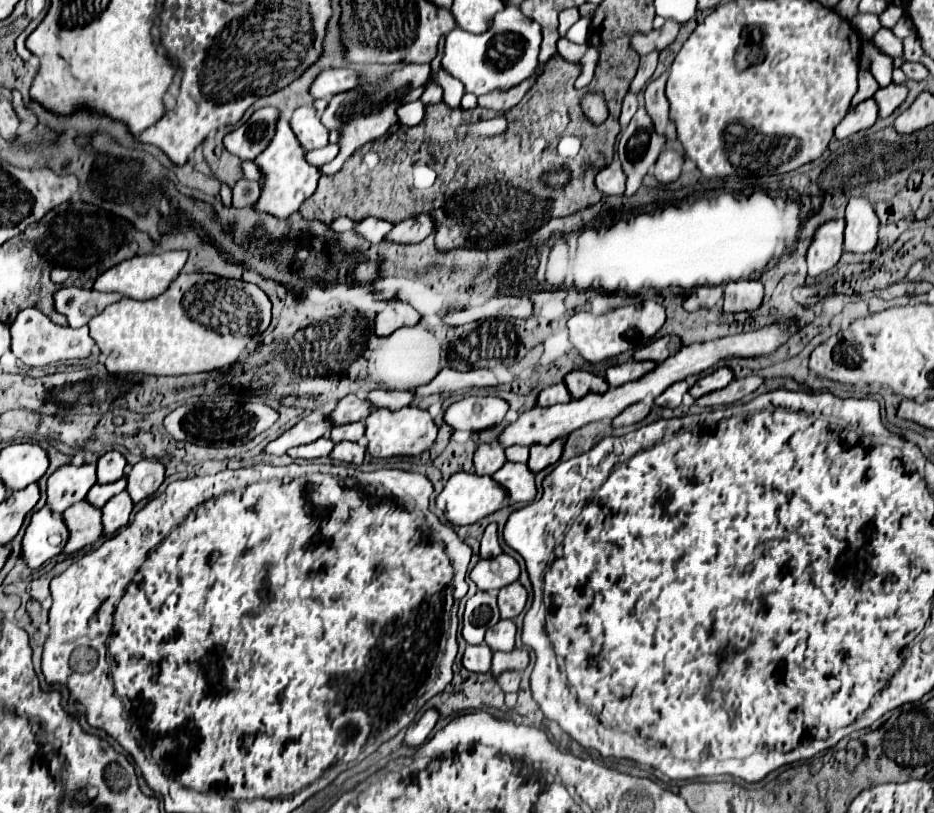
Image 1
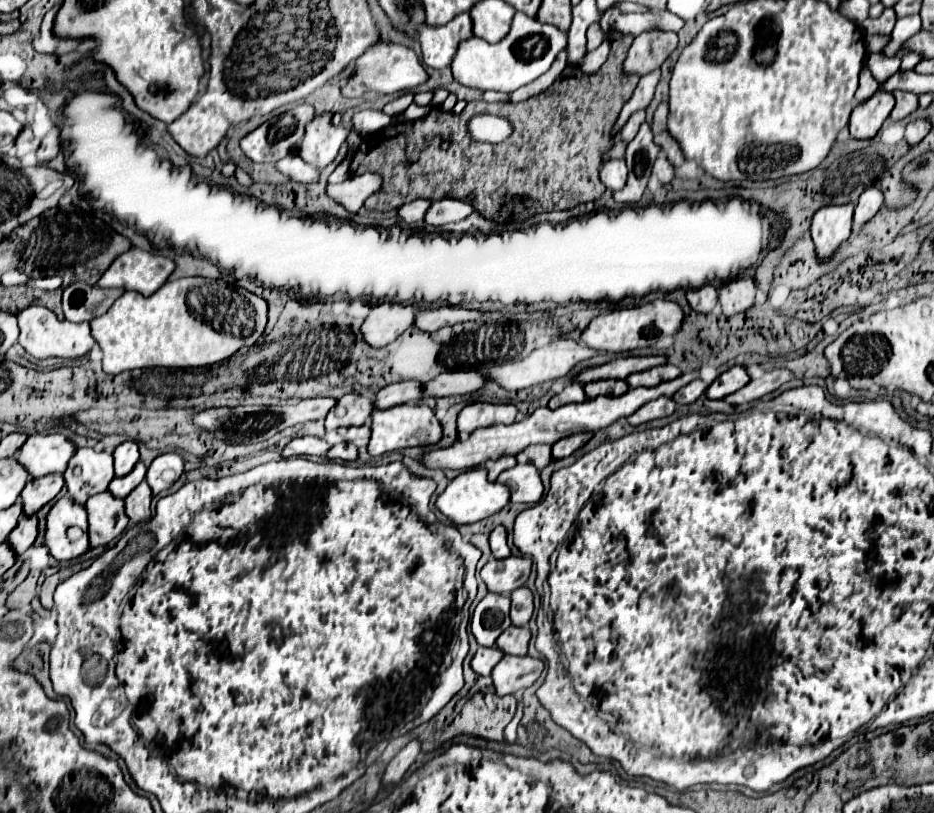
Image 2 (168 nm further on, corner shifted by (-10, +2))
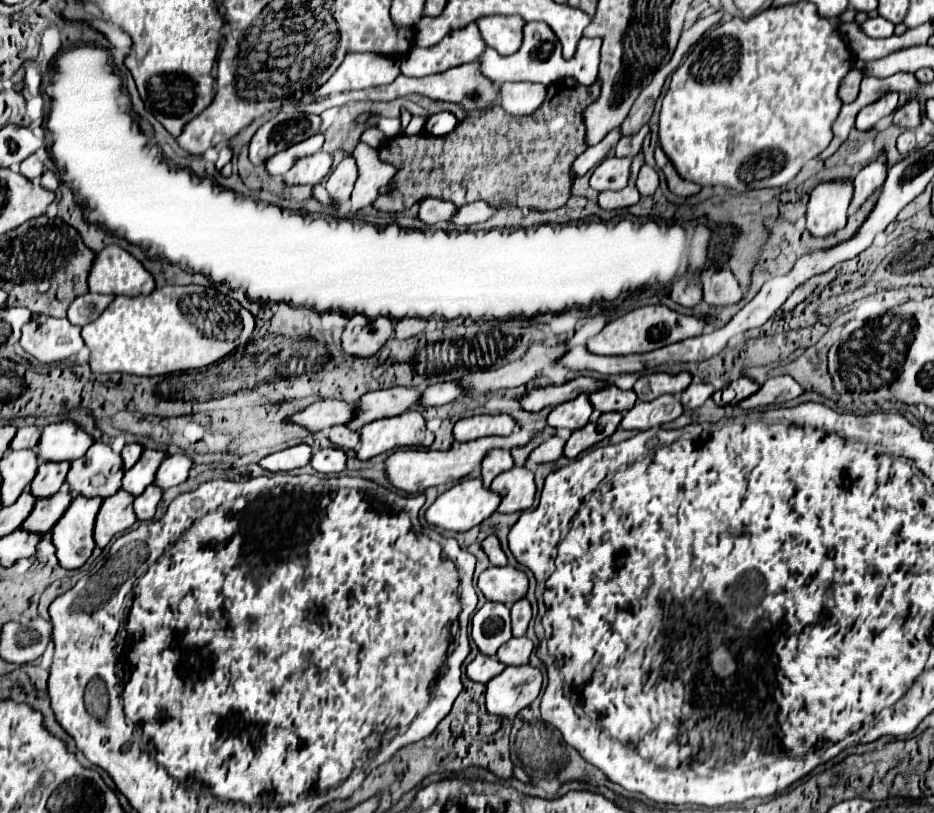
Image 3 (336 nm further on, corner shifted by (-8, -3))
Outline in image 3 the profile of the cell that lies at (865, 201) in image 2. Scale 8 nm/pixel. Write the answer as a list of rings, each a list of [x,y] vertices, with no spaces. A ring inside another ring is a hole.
[[[879,154],[879,158],[875,162],[871,162],[869,166],[865,166],[857,178],[855,178],[855,196],[851,200],[851,208],[853,212],[859,210],[867,198],[879,190],[879,186],[883,186],[887,176],[887,168],[885,168],[885,154]]]

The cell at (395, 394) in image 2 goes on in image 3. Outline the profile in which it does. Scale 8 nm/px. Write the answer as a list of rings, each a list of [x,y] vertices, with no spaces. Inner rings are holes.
[[[443,382],[443,384],[433,384],[423,390],[421,406],[443,406],[447,402],[453,402],[455,398],[463,396],[463,388],[457,382]]]

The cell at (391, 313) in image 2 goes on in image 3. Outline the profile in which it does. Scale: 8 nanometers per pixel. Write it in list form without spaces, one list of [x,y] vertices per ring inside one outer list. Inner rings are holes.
[[[357,314],[349,320],[343,332],[343,348],[351,356],[373,356],[377,354],[389,338],[395,336],[395,320],[379,316],[375,320]]]

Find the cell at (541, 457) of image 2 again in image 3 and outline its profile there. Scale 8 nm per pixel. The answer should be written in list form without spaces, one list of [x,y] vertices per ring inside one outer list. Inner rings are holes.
[[[565,432],[565,436],[555,434],[555,436],[551,436],[549,440],[545,440],[543,444],[539,444],[539,446],[529,454],[527,460],[533,462],[533,464],[555,462],[555,460],[559,460],[559,458],[563,456],[563,446],[565,446],[565,442],[567,442],[567,432]]]

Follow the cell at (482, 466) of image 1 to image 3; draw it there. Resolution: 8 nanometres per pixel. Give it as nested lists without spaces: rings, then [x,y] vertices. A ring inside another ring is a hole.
[[[491,450],[483,460],[483,486],[489,488],[493,478],[513,468],[513,458],[507,450]]]

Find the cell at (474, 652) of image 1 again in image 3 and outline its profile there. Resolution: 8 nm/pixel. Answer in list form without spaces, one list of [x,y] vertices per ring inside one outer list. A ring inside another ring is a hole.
[[[477,654],[475,660],[467,666],[467,676],[475,682],[487,684],[493,676],[501,674],[505,668],[505,664],[501,664],[495,656],[485,656],[485,654]]]

